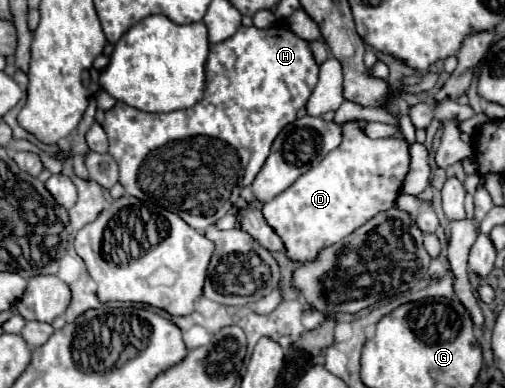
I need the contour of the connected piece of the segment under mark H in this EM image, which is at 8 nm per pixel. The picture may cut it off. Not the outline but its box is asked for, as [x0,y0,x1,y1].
[103,21,319,231]

